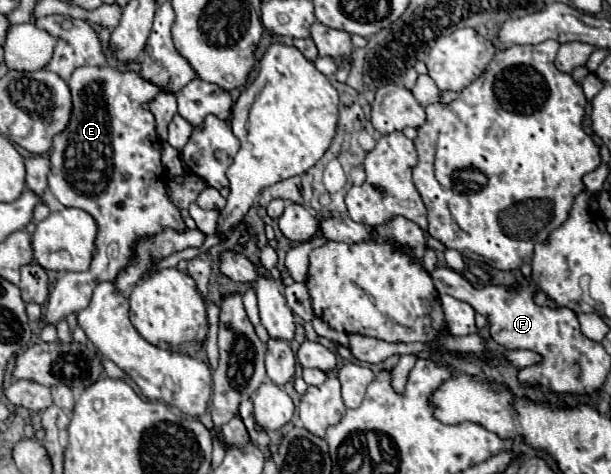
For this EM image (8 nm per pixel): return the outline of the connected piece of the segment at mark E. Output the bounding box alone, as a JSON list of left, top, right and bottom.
[43,67,185,323]

